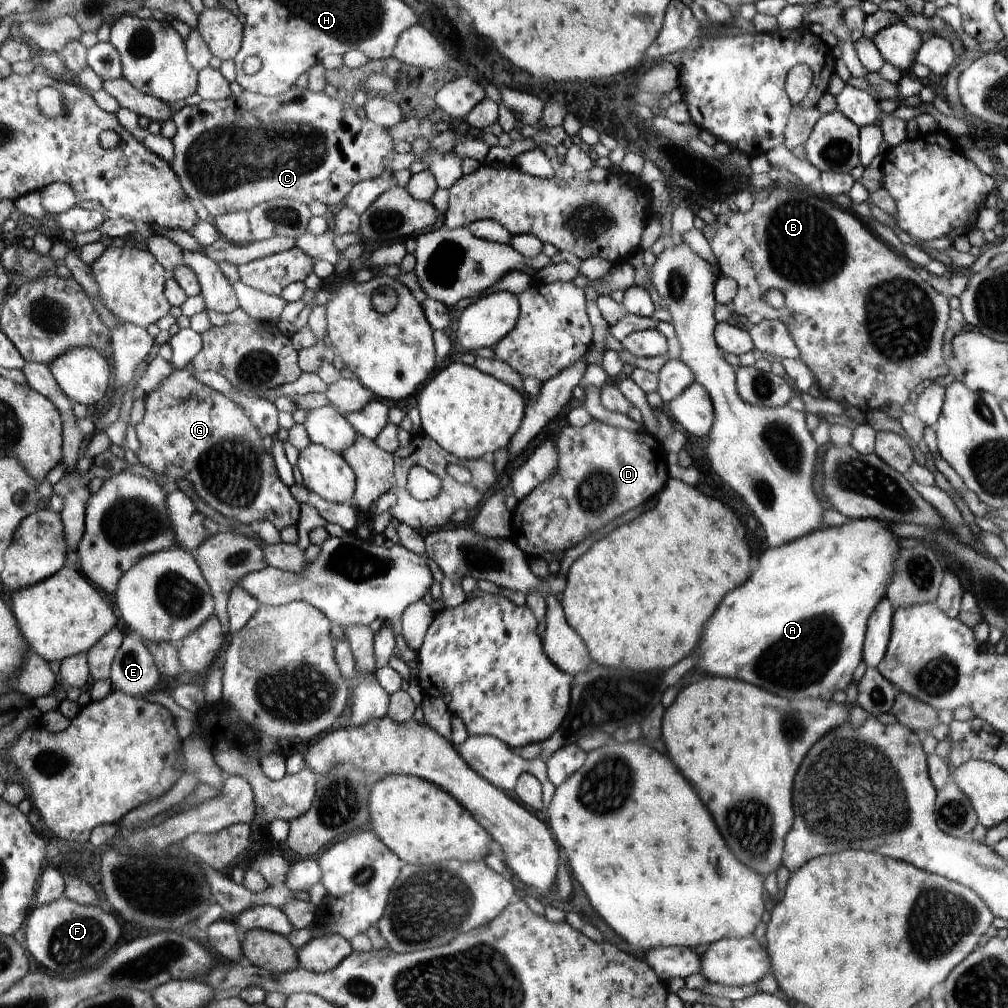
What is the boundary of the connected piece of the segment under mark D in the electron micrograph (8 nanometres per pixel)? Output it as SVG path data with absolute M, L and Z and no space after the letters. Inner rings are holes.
M593 419L582 428L571 427L570 425L566 426L562 428L557 435L552 436L552 438L557 442L557 449L559 452L559 465L556 474L534 488L534 490L532 490L530 494L527 494L521 501L518 501L515 509L511 511L513 525L510 538L514 541L516 546L519 546L519 548L523 550L526 557L550 558L555 554L563 554L563 552L566 552L568 549L580 544L580 542L590 536L592 532L598 533L600 528L604 528L606 524L612 522L612 520L616 520L616 518L622 516L624 512L636 508L636 506L640 506L640 504L644 504L650 496L658 494L669 479L668 469L666 468L666 457L668 452L666 452L660 442L645 430L642 432L641 430L628 431L625 429L617 429Z

